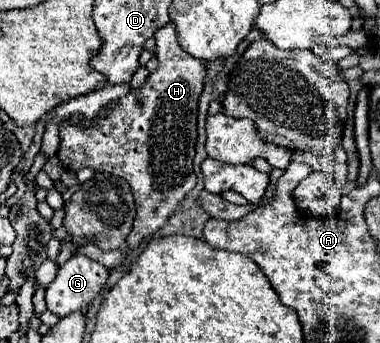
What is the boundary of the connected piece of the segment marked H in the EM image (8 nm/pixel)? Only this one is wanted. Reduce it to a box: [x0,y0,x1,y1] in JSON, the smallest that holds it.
[56,23,206,251]

